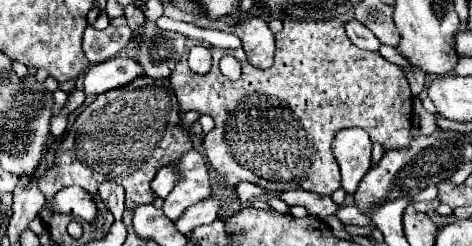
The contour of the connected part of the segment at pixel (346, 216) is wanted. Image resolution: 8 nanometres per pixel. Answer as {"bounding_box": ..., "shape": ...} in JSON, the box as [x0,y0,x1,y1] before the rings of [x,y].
{"bounding_box":[337,205,371,227],"shape":[[[343,205],[337,211],[337,219],[343,221],[343,223],[349,223],[349,225],[361,225],[361,227],[371,225],[371,219],[365,213],[361,213],[357,205]]]}

